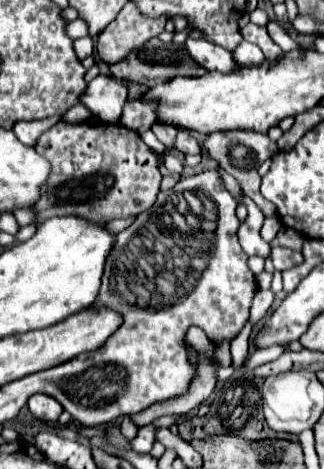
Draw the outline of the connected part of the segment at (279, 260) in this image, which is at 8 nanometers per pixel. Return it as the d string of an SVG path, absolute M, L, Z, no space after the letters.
M274 248L272 250L272 262L274 262L274 268L278 272L286 270L286 268L292 268L296 264L302 264L302 254L300 252L292 252L288 248Z

